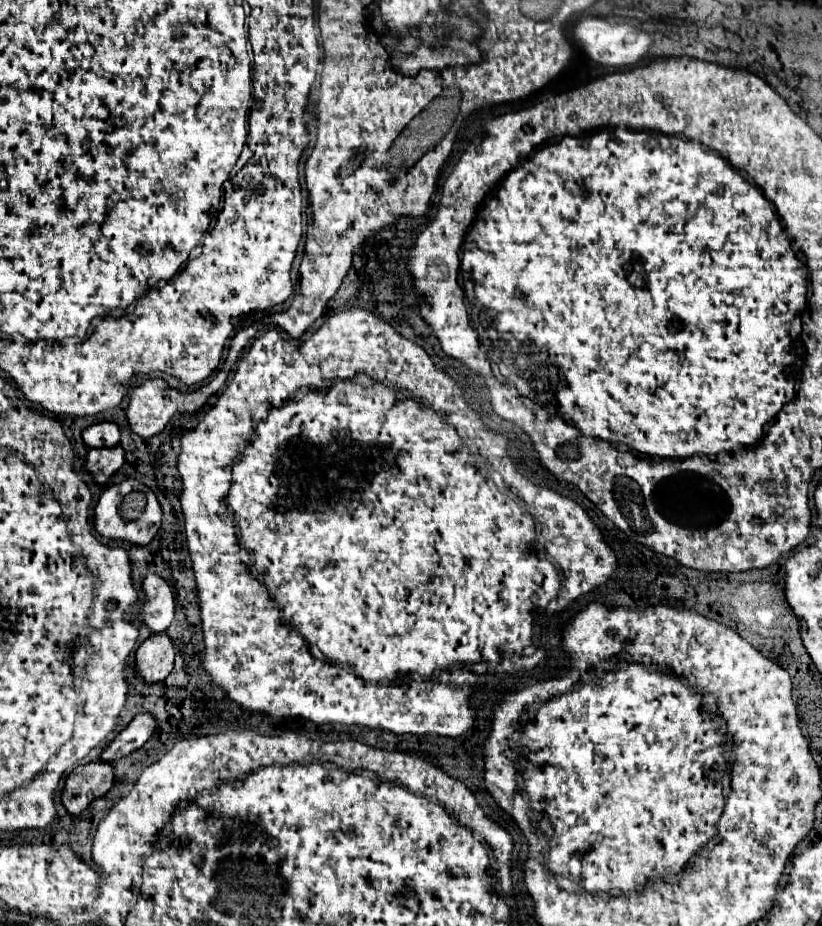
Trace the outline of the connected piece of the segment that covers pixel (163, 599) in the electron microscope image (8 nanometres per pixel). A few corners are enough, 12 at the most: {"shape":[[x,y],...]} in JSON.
{"shape":[[151,573],[143,581],[147,601],[141,621],[167,631],[175,615],[175,591]]}

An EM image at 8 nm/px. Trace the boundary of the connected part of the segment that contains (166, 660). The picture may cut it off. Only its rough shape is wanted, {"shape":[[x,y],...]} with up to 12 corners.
{"shape":[[167,633],[151,635],[135,653],[147,683],[163,681],[175,667]]}

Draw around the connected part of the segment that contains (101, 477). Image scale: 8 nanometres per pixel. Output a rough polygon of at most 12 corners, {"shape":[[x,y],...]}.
{"shape":[[121,445],[89,449],[87,469],[105,485],[125,463]]}

